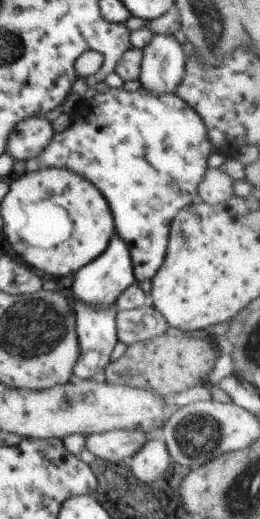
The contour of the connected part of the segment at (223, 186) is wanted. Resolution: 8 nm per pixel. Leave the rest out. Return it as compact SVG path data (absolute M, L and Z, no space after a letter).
M208 168L198 187L198 199L209 204L226 201L234 195L234 180L220 168Z

